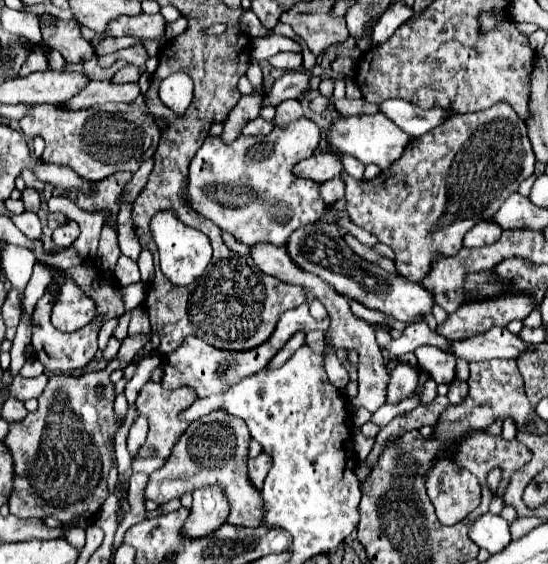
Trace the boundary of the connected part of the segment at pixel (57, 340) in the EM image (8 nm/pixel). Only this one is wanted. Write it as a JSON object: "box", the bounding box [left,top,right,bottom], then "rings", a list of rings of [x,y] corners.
{"box":[31,291,99,373],"rings":[[[47,291],[43,295],[43,299],[35,305],[35,311],[33,311],[33,341],[31,343],[35,347],[35,359],[39,359],[49,373],[65,373],[65,371],[71,371],[75,367],[87,365],[89,359],[95,357],[95,353],[97,353],[99,329],[93,323],[89,323],[75,333],[63,333],[59,329],[55,329],[49,321],[51,305],[53,305],[53,291]]]}

